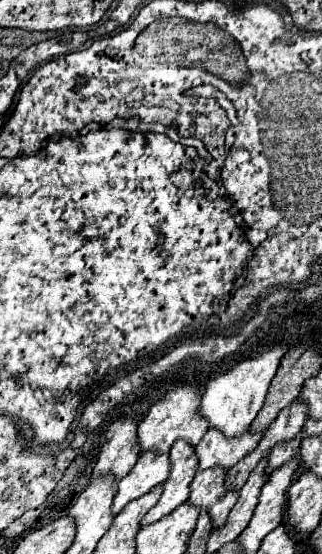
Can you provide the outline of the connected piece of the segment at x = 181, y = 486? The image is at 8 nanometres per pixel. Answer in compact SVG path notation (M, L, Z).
M178 441L170 449L170 475L162 483L162 495L160 501L150 509L144 519L140 521L140 527L146 527L150 523L160 521L162 517L170 515L176 507L180 507L190 493L190 483L196 475L198 457L194 455L194 449L186 441Z

